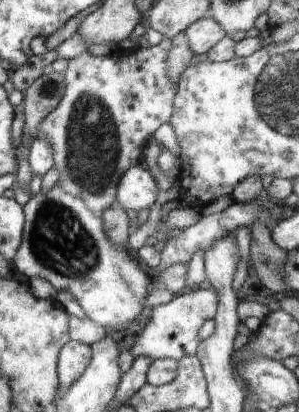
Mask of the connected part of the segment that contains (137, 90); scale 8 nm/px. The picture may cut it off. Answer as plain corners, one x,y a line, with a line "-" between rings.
163,38
157,45
137,50
116,48
105,56
90,52
71,58
63,72
66,88
59,105
39,124
36,139
46,139
54,149
54,167
59,170
57,185
64,192
80,197
93,213
102,213
113,205
121,176
143,160
143,148
158,127
170,120
177,89
168,74
166,59
172,39

